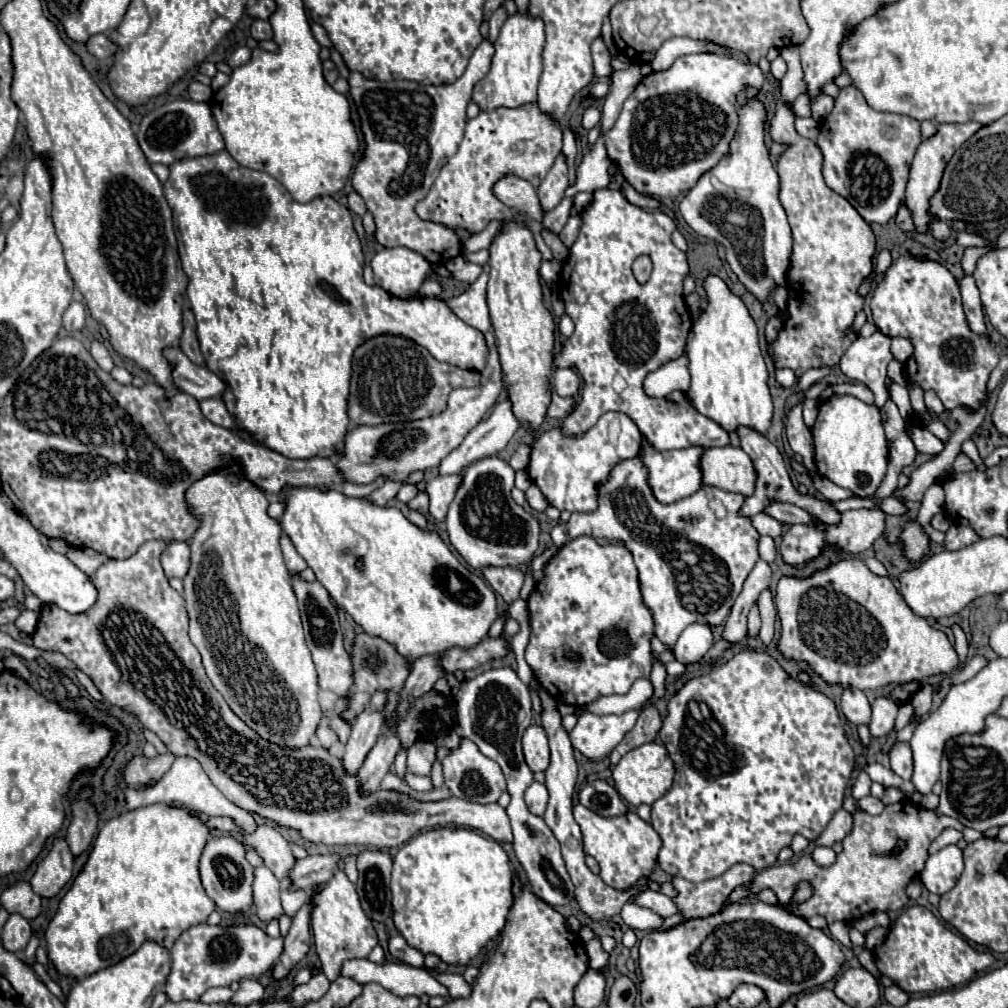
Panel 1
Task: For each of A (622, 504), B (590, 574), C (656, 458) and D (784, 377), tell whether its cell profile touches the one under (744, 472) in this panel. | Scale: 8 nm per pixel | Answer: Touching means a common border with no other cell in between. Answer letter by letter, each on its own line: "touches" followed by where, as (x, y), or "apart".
A: touches (724, 490)
B: apart
C: touches (700, 467)
D: apart

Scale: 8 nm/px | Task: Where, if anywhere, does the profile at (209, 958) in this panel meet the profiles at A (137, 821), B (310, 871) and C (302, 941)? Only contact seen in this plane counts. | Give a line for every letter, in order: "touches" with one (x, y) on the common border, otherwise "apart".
A: touches (184, 931)
B: apart
C: touches (280, 955)

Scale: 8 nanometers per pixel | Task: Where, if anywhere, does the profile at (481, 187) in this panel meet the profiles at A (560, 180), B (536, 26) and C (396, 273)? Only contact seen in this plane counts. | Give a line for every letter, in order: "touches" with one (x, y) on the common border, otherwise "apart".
A: touches (549, 169)
B: touches (508, 107)
C: apart

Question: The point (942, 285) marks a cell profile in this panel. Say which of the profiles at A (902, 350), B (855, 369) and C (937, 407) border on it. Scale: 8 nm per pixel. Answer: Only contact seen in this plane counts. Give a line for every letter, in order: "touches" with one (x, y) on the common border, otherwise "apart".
A: touches (910, 342)
B: touches (884, 333)
C: touches (938, 397)

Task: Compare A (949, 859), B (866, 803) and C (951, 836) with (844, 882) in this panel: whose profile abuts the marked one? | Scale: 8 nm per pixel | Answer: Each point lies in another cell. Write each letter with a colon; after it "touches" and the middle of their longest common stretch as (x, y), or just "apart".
A: touches (924, 865)
B: touches (870, 813)
C: touches (940, 833)

